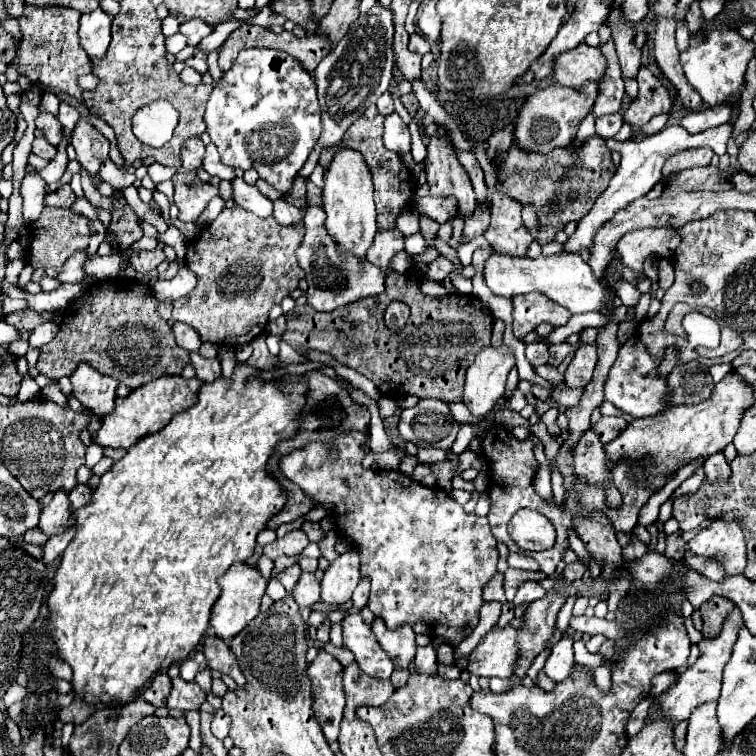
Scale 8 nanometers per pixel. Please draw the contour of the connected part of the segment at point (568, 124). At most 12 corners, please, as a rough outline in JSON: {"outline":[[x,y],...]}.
{"outline":[[598,84],[526,98],[514,144],[548,154],[572,144]]}

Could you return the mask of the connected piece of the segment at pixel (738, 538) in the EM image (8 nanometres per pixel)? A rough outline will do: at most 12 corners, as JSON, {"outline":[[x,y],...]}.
{"outline":[[714,520],[688,550],[718,556],[726,574],[742,574],[746,542],[738,522]]}

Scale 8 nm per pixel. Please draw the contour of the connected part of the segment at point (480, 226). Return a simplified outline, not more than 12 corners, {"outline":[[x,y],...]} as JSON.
{"outline":[[490,204],[478,206],[464,226],[468,238],[480,236],[490,224]]}

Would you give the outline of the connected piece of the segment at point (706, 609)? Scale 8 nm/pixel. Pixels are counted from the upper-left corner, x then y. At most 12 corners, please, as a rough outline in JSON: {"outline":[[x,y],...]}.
{"outline":[[712,596],[700,606],[704,618],[702,634],[718,636],[734,604]]}

